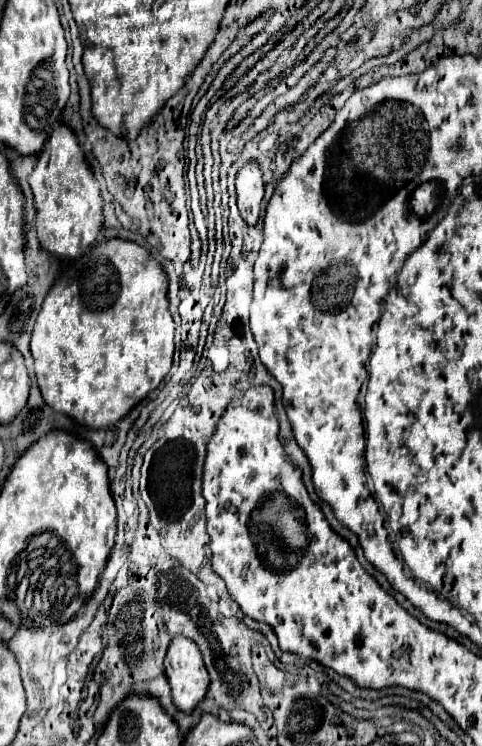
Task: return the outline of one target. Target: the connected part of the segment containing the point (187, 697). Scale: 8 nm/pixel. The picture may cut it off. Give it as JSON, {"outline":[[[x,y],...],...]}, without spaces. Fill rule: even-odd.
{"outline":[[[176,636],[176,640],[172,640],[168,646],[164,668],[176,708],[182,712],[192,712],[204,698],[210,684],[200,650],[196,644],[192,644],[192,640]]]}

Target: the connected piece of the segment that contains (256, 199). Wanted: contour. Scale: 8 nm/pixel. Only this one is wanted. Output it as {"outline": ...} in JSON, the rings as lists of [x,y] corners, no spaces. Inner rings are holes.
{"outline":[[[250,160],[244,168],[240,168],[236,176],[236,192],[238,192],[238,208],[242,220],[246,224],[256,224],[264,198],[262,170],[256,160]]]}

